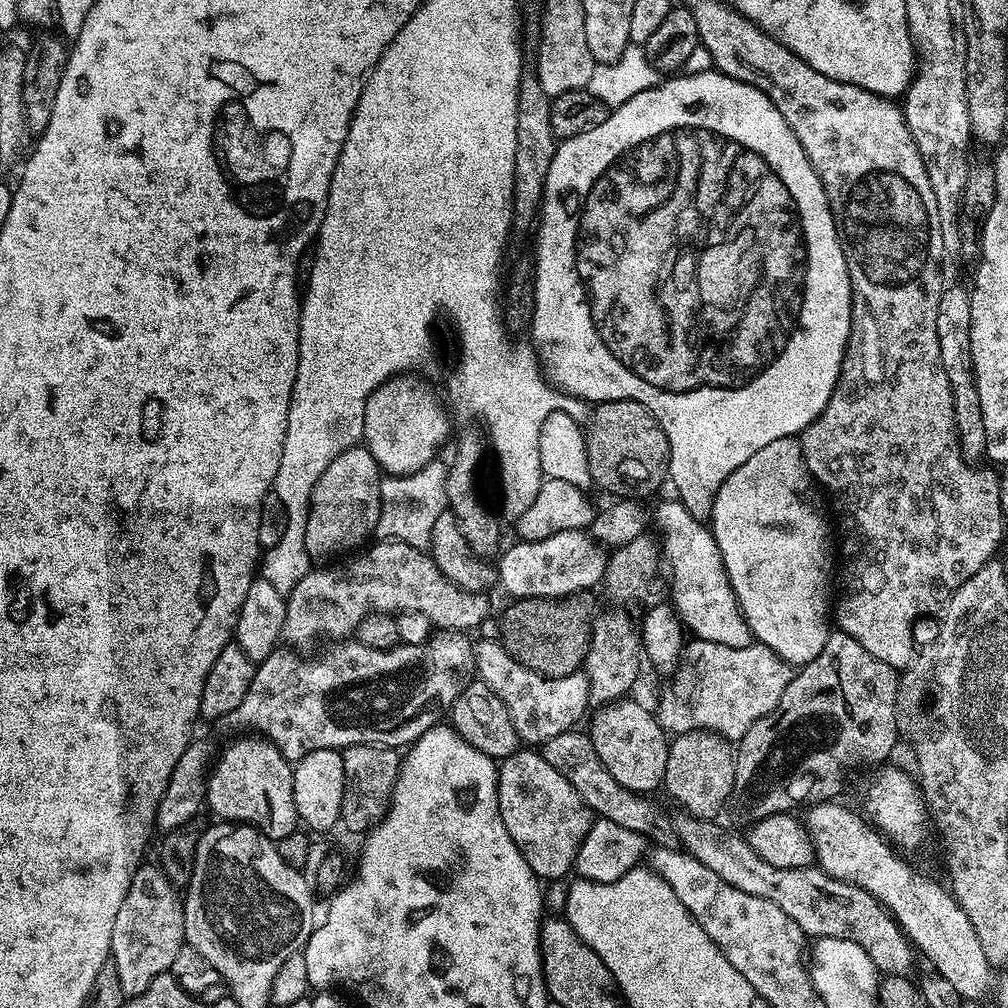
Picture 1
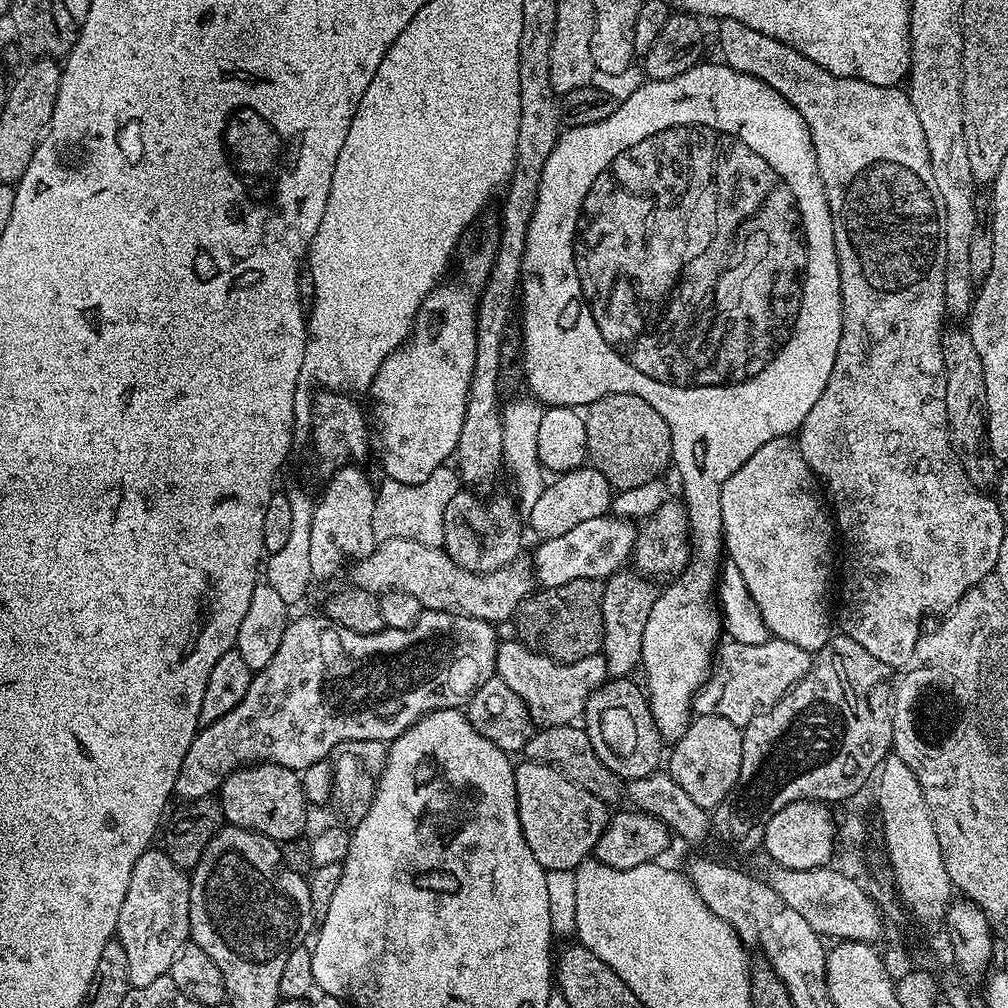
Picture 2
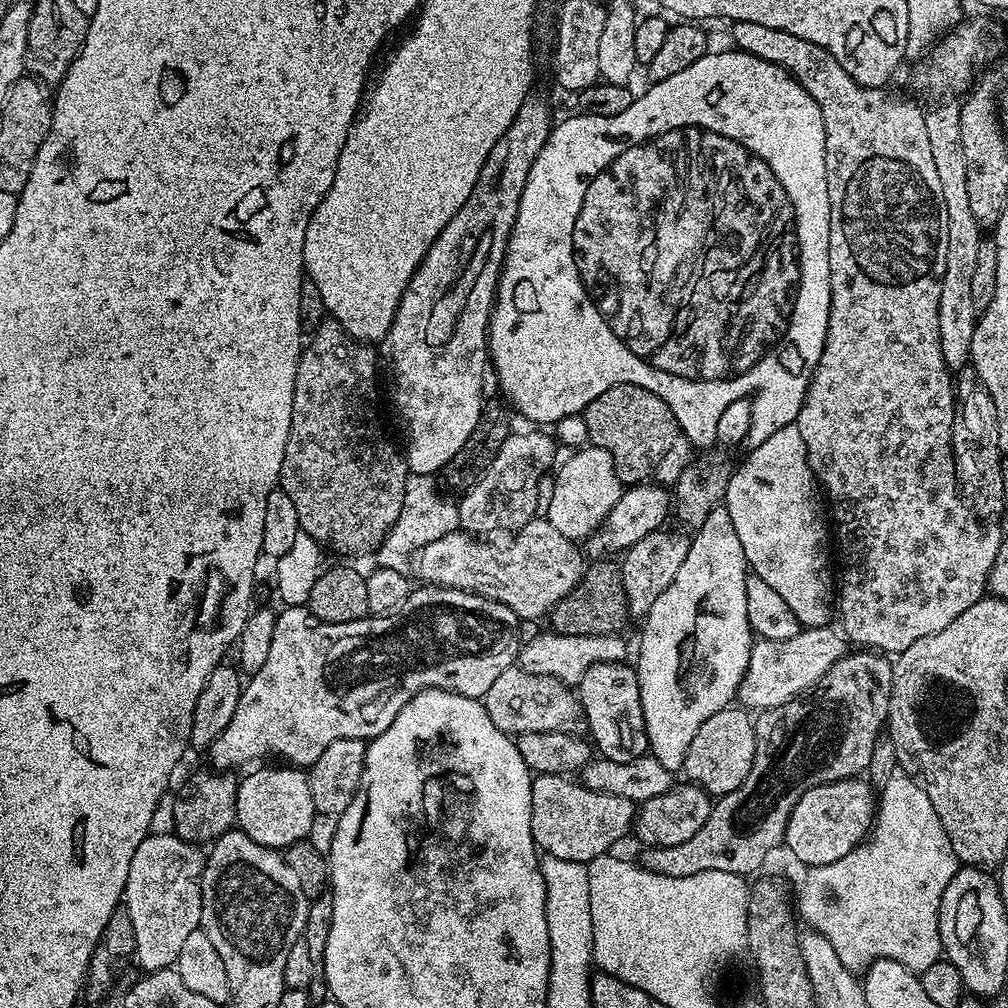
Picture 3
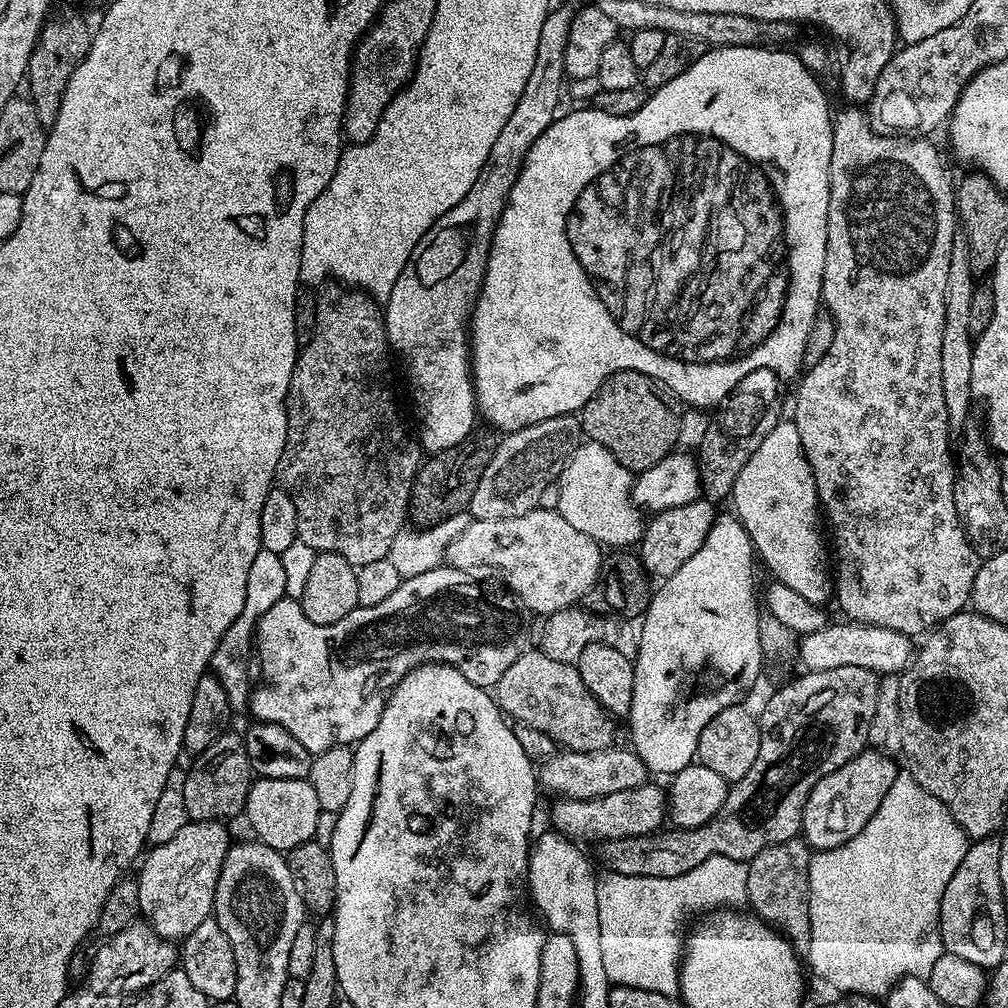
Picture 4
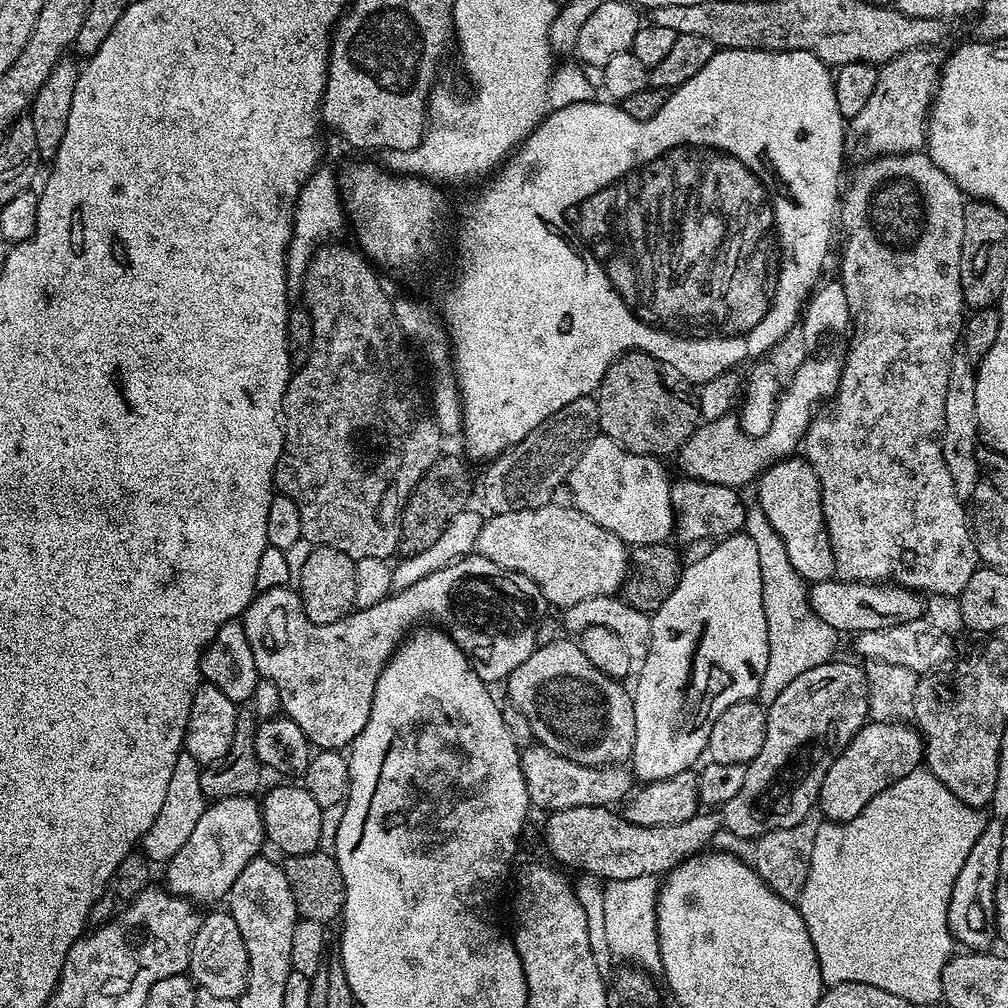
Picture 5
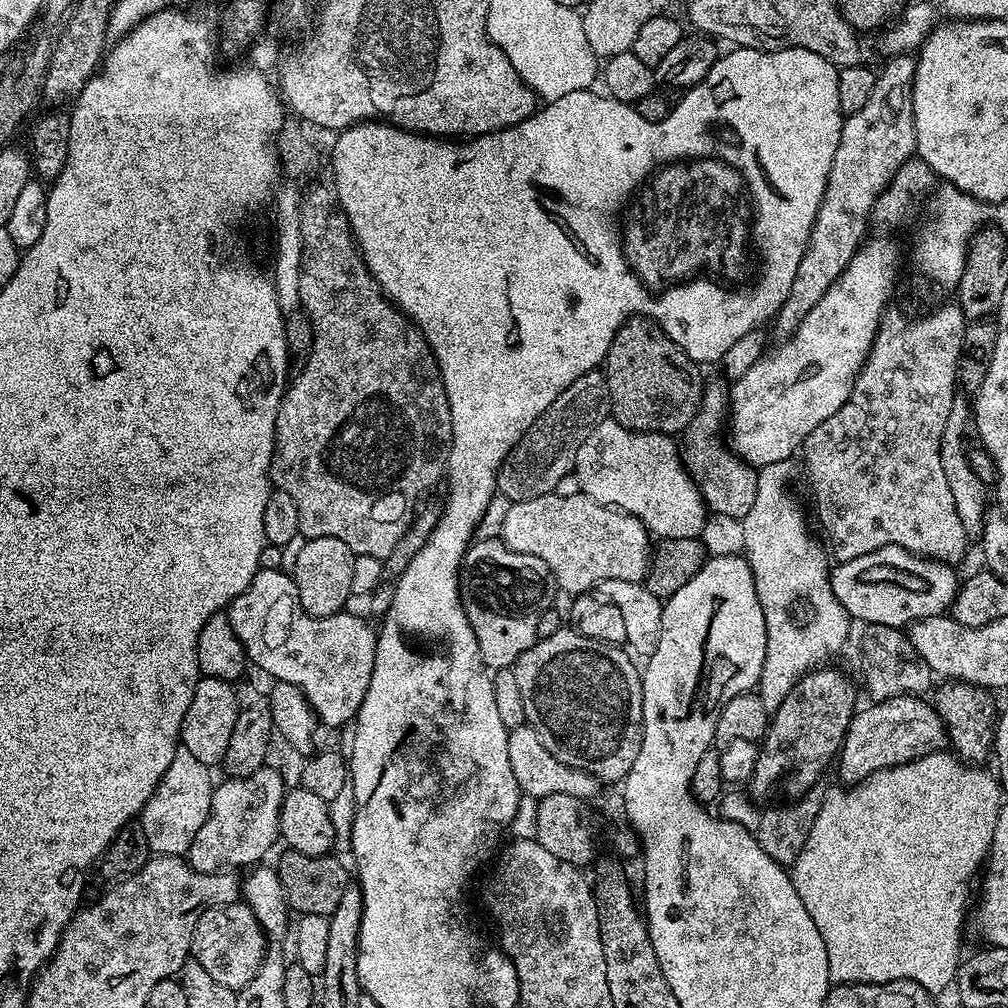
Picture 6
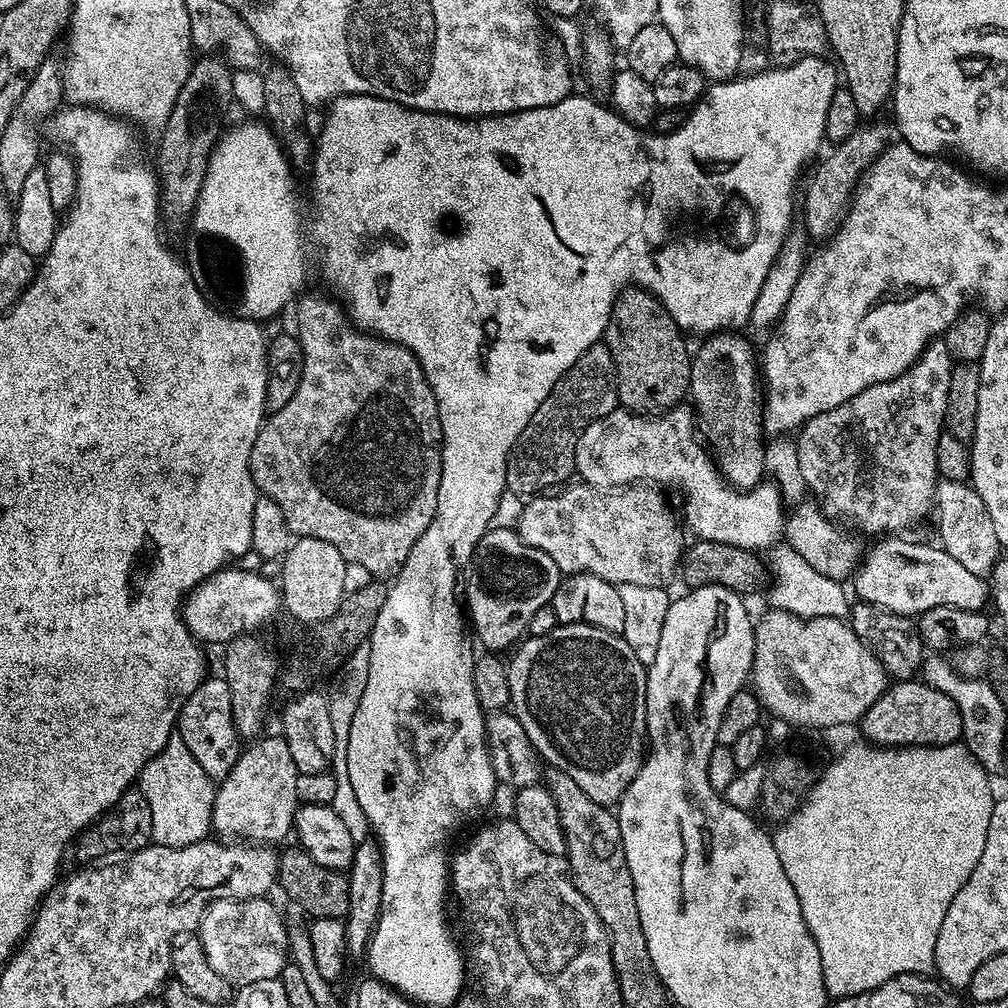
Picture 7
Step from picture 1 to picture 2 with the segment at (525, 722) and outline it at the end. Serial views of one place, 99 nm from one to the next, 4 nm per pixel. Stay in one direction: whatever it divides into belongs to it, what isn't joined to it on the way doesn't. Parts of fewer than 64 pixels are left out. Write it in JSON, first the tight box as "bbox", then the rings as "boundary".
{"bbox":[496,640,609,725],"boundary":[[[501,640],[496,646],[496,675],[518,698],[524,700],[528,714],[537,725],[570,724],[584,714],[588,695],[609,679],[603,655],[587,656],[578,662],[562,664],[534,652],[519,640]]]}

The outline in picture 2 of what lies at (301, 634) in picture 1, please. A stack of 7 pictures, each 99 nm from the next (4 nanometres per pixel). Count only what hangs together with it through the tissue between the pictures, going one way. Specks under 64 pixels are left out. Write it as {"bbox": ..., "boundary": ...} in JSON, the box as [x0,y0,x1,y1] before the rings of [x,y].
{"bbox":[351,538,533,622],"boundary":[[[394,538],[384,543],[377,543],[376,549],[364,560],[355,561],[351,583],[357,588],[364,588],[368,592],[383,594],[389,590],[405,592],[413,598],[418,598],[421,609],[433,612],[460,612],[464,616],[482,618],[489,622],[498,620],[512,620],[516,615],[516,607],[522,603],[533,591],[533,569],[517,562],[507,568],[499,568],[493,572],[471,572],[463,564],[455,564],[444,551],[443,547],[423,545],[406,538]]]}

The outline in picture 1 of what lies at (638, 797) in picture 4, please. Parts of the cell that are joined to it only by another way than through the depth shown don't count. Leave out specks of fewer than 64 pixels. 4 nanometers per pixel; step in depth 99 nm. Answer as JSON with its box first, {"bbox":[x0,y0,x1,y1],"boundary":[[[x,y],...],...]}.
{"bbox":[496,750,594,882],"boundary":[[[536,750],[524,751],[528,752],[512,752],[498,764],[496,790],[502,826],[506,826],[514,846],[518,846],[537,878],[544,882],[563,881],[564,875],[573,871],[578,846],[582,846],[582,838],[590,830],[594,813],[544,755]]]}

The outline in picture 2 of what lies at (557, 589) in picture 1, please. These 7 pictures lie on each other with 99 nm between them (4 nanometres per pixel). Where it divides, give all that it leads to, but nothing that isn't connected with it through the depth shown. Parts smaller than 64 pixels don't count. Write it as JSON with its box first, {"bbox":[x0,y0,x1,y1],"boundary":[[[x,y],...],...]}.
{"bbox":[532,514,637,588],"boundary":[[[610,514],[587,519],[574,526],[569,533],[538,544],[534,562],[532,561],[533,575],[543,587],[548,588],[565,585],[578,578],[599,581],[608,579],[631,559],[637,531],[637,525],[633,521]]]}

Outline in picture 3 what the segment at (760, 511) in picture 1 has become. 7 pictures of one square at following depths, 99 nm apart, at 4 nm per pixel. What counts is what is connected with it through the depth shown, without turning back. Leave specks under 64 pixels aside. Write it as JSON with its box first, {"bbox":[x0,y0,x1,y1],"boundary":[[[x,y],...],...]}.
{"bbox":[722,424,834,628],"boundary":[[[787,424],[782,426],[782,430],[774,430],[766,442],[747,454],[749,456],[737,466],[736,473],[729,475],[722,504],[728,509],[730,522],[734,522],[749,569],[780,595],[782,602],[786,602],[788,609],[796,615],[797,625],[804,628],[825,627],[831,621],[828,619],[834,616],[834,576],[832,580],[832,568],[828,565],[830,520],[826,515],[822,489],[808,465],[806,442],[802,442],[802,434],[796,424]]]}

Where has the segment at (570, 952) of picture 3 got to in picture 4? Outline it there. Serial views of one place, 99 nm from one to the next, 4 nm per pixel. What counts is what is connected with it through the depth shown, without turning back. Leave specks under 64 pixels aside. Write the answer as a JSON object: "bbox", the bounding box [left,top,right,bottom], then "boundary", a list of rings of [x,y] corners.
{"bbox":[528,830,608,1000],"boundary":[[[554,830],[542,833],[529,849],[528,892],[544,913],[553,933],[565,936],[578,954],[580,990],[578,998],[602,1000],[608,993],[608,980],[602,975],[600,920],[598,916],[598,875],[575,843]]]}

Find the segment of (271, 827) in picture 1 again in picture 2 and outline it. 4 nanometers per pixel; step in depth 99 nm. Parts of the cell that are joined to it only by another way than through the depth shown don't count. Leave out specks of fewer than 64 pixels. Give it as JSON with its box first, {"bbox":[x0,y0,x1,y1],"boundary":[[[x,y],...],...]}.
{"bbox":[218,762,310,842],"boundary":[[[271,762],[241,766],[225,776],[218,799],[224,819],[231,827],[249,828],[251,832],[260,832],[277,842],[305,835],[310,803],[304,792],[301,773],[293,772],[291,768]]]}

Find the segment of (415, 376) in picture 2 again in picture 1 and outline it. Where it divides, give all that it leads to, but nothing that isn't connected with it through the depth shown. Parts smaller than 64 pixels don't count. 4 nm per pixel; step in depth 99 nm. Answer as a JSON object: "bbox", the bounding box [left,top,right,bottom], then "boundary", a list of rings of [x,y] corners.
{"bbox":[363,374,449,476],"boundary":[[[406,374],[388,380],[368,395],[368,401],[364,403],[363,447],[374,454],[385,473],[394,476],[416,472],[437,459],[448,436],[449,413],[445,405],[436,404],[431,390],[412,379],[416,378]]]}

